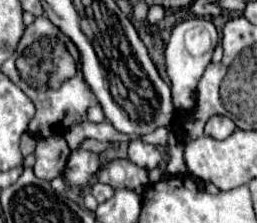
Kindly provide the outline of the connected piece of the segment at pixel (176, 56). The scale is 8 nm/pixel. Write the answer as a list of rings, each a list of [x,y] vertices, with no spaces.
[[[188,19],[188,21],[182,21],[174,27],[172,37],[166,45],[166,71],[168,71],[170,85],[172,85],[174,107],[178,111],[186,111],[186,109],[194,107],[194,91],[196,91],[196,85],[198,85],[206,65],[210,63],[216,41],[218,41],[216,27],[210,21]]]

